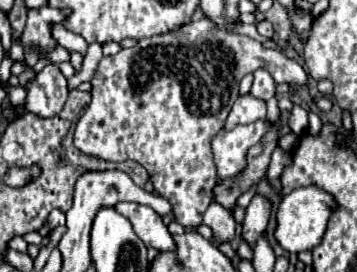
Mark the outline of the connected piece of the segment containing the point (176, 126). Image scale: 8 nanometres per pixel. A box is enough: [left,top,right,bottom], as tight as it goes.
[74,18,308,228]

